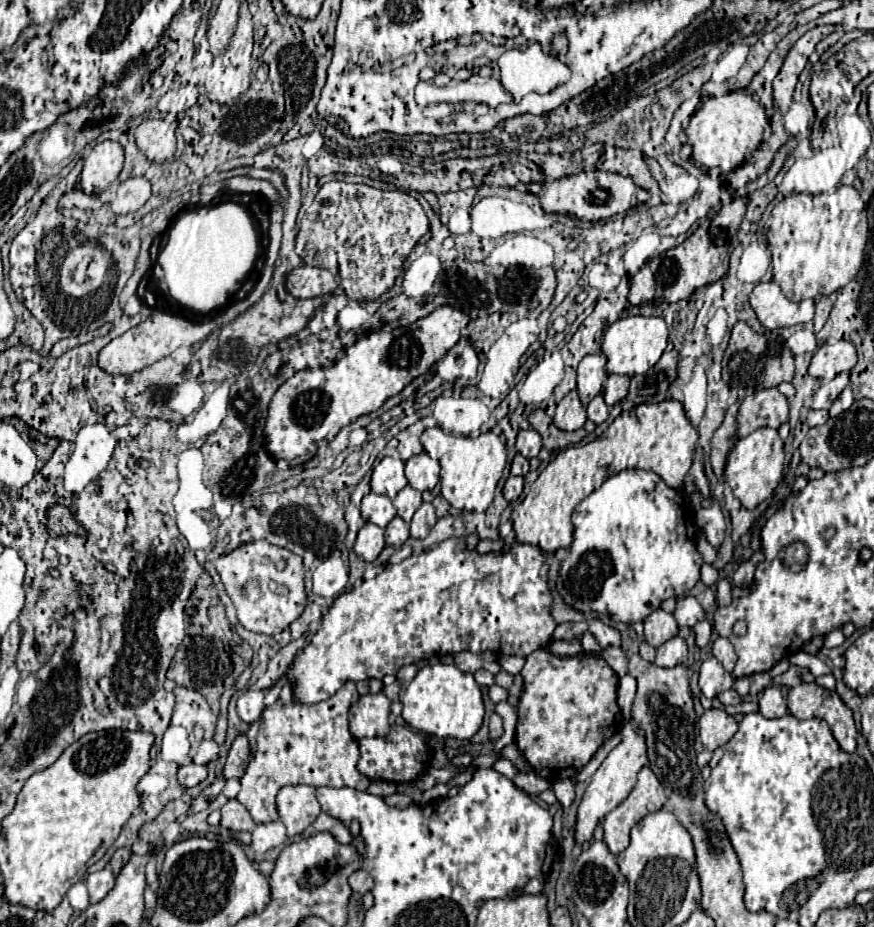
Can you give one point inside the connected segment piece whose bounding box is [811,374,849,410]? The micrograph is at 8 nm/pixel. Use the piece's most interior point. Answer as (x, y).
(822, 399)

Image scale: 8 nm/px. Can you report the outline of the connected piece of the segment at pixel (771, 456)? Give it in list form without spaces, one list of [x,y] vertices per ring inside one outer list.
[[[759,428],[751,432],[747,438],[735,442],[735,448],[727,456],[725,482],[731,486],[735,498],[741,502],[743,508],[753,510],[773,494],[783,476],[783,458],[783,440],[779,438],[777,430]]]

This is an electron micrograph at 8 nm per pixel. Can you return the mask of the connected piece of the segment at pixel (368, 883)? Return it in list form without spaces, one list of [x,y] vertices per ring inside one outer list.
[[[357,870],[357,872],[351,874],[351,878],[349,878],[349,886],[353,888],[353,892],[365,894],[365,892],[371,892],[373,878],[371,878],[365,870]]]

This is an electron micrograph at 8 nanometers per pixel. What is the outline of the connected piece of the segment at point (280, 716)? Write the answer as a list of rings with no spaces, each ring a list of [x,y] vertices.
[[[291,682],[281,684],[279,698],[265,708],[257,728],[251,724],[247,738],[251,742],[251,762],[241,778],[241,792],[237,800],[245,804],[251,818],[259,822],[275,822],[277,808],[275,796],[287,784],[313,784],[367,790],[371,784],[357,772],[359,746],[349,732],[349,708],[357,702],[359,694],[353,682],[347,682],[335,696],[317,704],[295,702]]]

